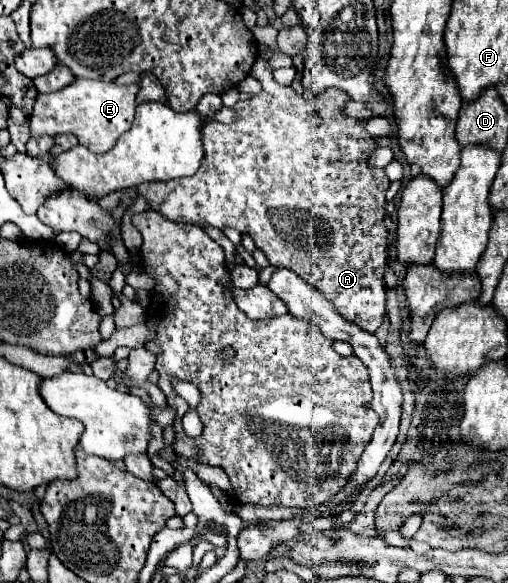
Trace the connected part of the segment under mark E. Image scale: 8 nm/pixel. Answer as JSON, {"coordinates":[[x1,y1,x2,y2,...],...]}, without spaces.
{"coordinates":[[75,80,63,90,37,94,31,114,31,136,57,136,69,132,75,134,83,146,93,148,93,152,105,152,125,130,129,130,137,106,135,96,137,84,117,86,101,80]]}

